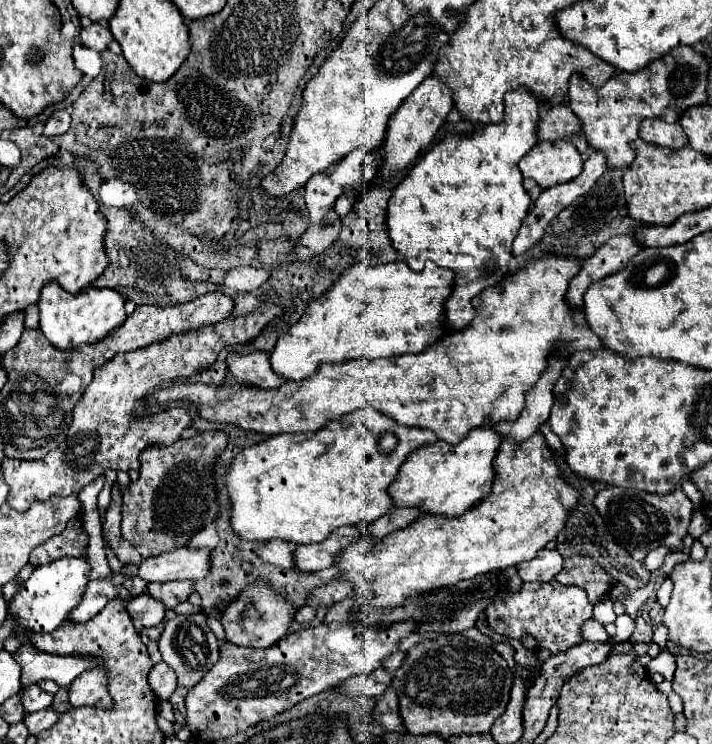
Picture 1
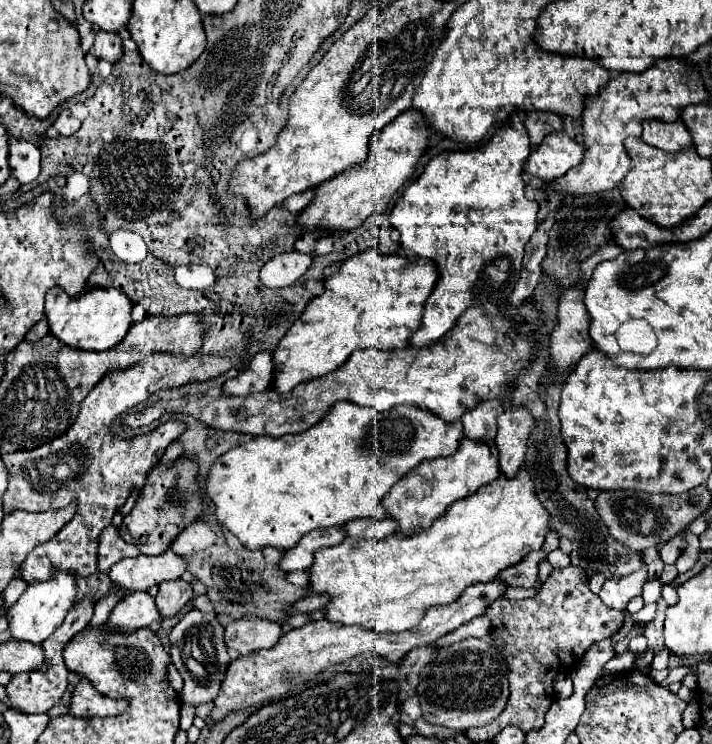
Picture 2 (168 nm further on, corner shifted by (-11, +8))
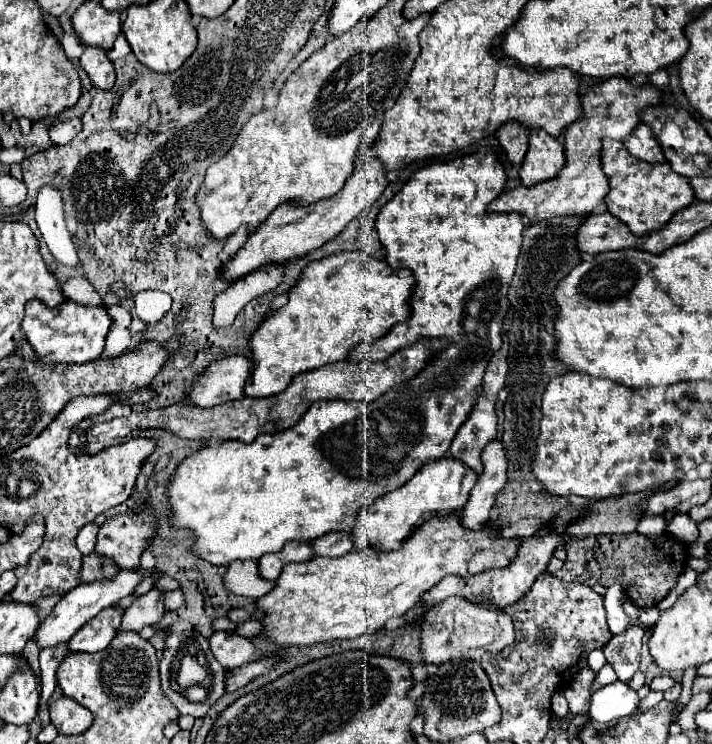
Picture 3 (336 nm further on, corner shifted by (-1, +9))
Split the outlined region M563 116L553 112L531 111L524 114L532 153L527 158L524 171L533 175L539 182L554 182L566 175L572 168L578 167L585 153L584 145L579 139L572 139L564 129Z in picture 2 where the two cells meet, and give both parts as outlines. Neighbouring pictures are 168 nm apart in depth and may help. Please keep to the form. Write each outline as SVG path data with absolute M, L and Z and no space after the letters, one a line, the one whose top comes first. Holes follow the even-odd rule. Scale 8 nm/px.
M531 111L524 114L524 125L527 127L531 149L535 150L544 137L564 129L563 116L553 112Z
M564 130L544 137L540 145L527 158L524 171L539 182L554 182L578 167L585 153L579 139L572 139Z

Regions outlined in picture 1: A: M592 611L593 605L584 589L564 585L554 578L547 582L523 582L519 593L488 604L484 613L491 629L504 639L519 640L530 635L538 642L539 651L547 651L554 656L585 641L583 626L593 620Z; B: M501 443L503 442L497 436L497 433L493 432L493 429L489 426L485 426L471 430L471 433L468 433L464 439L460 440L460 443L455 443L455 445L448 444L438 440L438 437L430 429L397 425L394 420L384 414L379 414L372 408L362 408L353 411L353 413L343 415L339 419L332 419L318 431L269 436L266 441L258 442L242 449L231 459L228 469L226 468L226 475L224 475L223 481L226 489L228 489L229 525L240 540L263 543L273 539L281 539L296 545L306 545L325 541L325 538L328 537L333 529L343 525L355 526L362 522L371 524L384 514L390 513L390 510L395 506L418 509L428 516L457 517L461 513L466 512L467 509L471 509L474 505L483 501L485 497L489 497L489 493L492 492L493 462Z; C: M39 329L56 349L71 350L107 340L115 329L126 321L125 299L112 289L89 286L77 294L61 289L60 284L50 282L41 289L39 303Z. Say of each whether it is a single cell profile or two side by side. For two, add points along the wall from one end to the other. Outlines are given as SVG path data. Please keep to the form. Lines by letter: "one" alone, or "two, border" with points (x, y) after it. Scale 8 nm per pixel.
A: one
B: two, border (438, 441), (414, 448), (398, 467), (397, 473), (387, 489), (391, 501), (395, 505)
C: one

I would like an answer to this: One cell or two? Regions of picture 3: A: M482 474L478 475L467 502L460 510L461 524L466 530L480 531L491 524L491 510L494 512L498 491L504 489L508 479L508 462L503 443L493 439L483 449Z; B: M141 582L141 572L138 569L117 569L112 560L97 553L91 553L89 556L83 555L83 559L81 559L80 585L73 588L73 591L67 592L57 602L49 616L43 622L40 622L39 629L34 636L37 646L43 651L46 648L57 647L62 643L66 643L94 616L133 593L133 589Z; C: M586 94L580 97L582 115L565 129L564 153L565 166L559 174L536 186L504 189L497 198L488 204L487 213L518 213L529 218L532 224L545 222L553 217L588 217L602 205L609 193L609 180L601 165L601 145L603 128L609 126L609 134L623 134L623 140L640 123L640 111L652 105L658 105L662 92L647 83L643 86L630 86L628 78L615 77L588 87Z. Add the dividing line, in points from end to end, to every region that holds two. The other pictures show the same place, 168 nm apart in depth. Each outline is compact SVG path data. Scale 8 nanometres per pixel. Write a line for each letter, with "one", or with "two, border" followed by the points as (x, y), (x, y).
A: one
B: two, border (118, 569), (112, 578), (102, 578), (80, 584)
C: one

